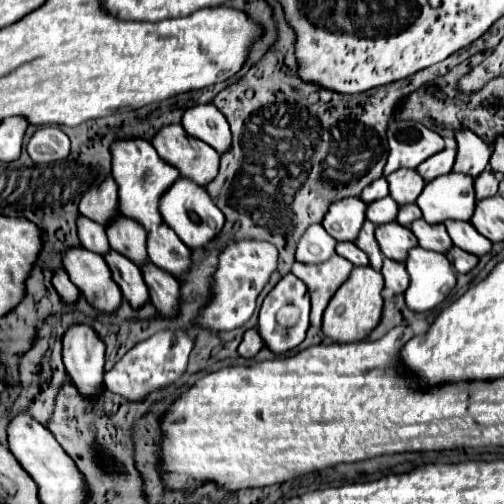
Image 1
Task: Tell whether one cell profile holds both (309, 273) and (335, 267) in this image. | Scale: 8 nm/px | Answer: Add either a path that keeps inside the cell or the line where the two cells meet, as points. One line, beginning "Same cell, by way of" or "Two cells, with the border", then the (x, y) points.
Same cell, by way of (320, 282)

